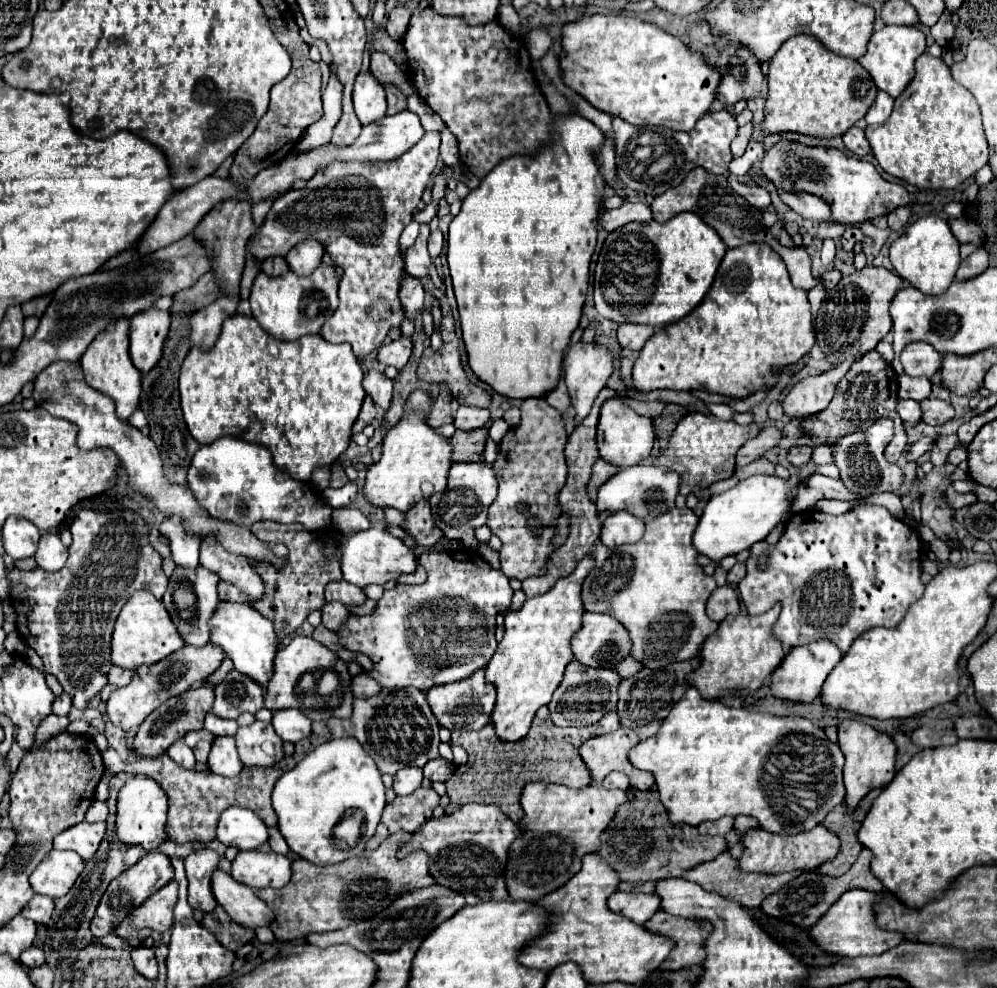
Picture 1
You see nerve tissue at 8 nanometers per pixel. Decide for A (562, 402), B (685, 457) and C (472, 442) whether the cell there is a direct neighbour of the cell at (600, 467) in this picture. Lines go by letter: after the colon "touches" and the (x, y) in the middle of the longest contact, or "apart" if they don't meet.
A: apart
B: apart
C: apart

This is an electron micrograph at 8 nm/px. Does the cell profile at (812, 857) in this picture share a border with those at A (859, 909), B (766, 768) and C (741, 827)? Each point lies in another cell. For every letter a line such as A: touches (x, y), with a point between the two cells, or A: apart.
A: apart
B: touches (787, 834)
C: touches (750, 831)

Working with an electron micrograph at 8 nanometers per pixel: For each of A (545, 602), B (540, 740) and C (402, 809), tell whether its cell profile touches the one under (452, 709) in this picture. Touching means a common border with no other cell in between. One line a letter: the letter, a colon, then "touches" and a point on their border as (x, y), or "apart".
A: touches (495, 693)
B: touches (470, 729)
C: apart

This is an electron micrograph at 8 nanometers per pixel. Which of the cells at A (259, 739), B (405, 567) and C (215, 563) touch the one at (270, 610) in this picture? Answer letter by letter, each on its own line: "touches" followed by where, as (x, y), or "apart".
A: apart
B: touches (340, 561)
C: touches (261, 581)

